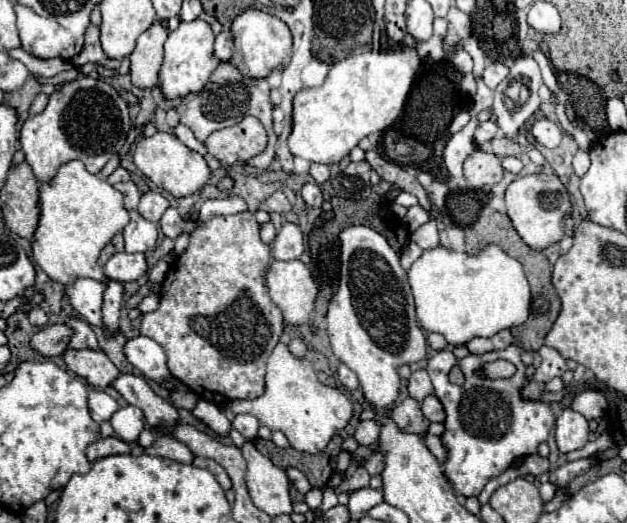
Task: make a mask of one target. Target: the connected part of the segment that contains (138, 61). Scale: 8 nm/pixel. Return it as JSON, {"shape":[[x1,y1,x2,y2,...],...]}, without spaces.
{"shape":[[154,21,138,41,136,49,130,55,130,77,132,83,140,89,152,89,158,85,158,71,162,65,162,45,168,37,168,29,162,21]]}

